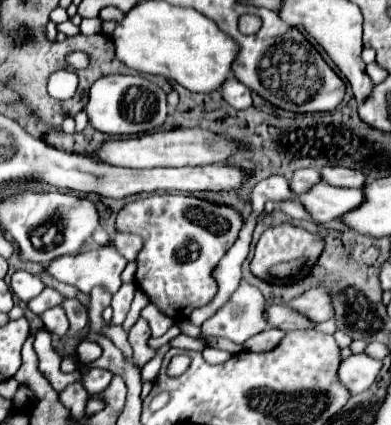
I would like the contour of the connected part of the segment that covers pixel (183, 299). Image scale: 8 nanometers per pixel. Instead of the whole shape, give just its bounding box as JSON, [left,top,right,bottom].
[116,193,242,319]

